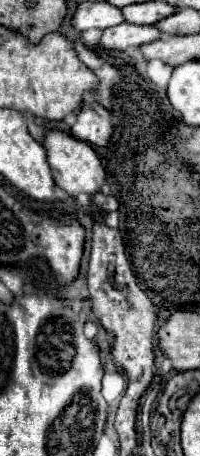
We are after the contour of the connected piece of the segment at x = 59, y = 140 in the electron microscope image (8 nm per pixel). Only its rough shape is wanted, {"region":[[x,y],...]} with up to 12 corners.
{"region":[[62,130],[42,138],[56,186],[100,190],[106,174],[86,142]]}

